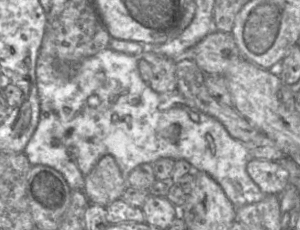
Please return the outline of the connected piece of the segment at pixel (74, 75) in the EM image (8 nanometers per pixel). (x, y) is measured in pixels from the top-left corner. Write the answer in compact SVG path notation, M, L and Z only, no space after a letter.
M46 17L45 34L43 36L42 45L36 62L36 83L40 100L40 116L38 125L24 149L24 154L31 166L39 164L46 165L60 172L71 190L84 191L85 176L91 172L103 156L111 155L115 158L116 163L124 177L127 177L136 166L142 163L150 164L165 157L172 158L174 160L184 159L191 164L193 171L201 171L210 175L221 186L224 193L236 209L247 204L259 202L267 196L267 194L259 188L247 172L246 167L250 157L246 145L233 138L219 120L200 111L191 100L185 98L178 90L167 93L157 93L151 89L149 84L141 78L138 68L138 60L134 55L115 51L108 46L95 55L86 57L80 61L62 61L55 56L53 23L49 24Z

